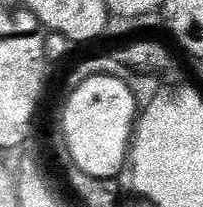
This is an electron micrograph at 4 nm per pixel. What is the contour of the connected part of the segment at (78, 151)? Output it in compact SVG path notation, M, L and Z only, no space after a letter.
M95 76L85 82L78 82L72 87L73 95L65 102L65 115L61 118L61 130L65 133L63 145L71 152L71 160L87 172L87 176L100 178L117 178L120 170L127 166L130 157L129 137L133 134L133 117L139 113L139 107L131 88L123 84L123 80L115 80L112 76Z

